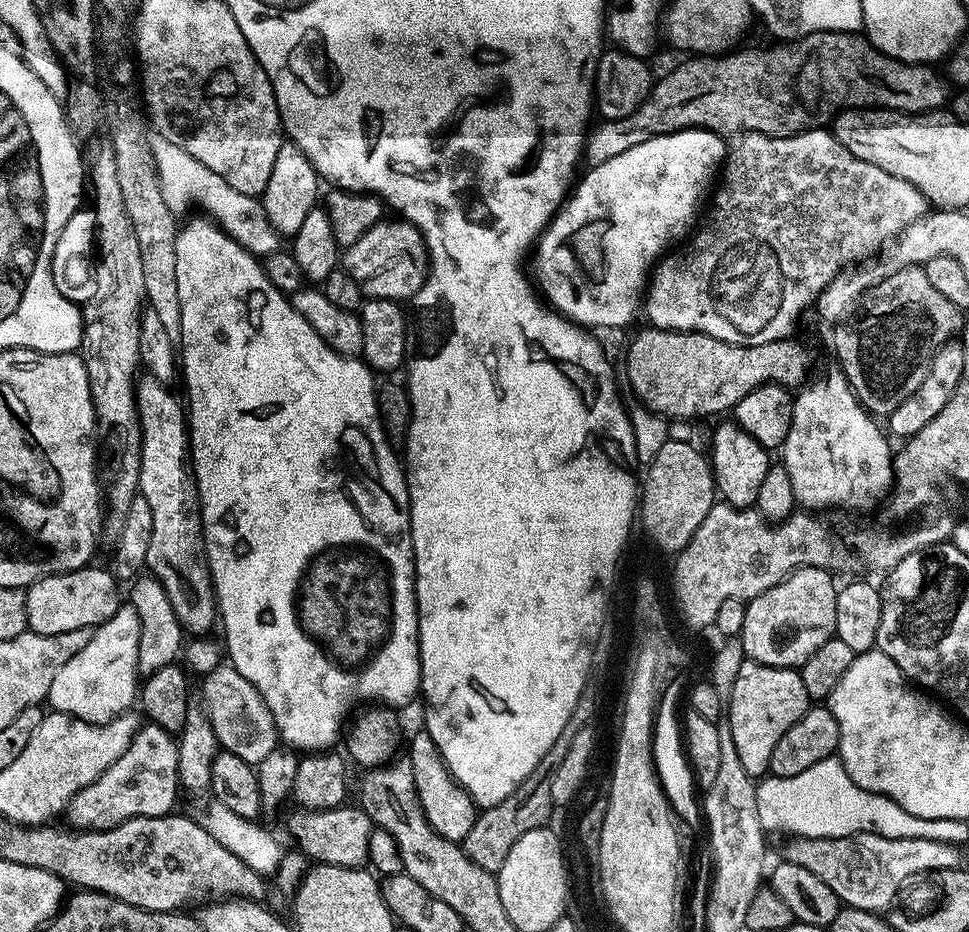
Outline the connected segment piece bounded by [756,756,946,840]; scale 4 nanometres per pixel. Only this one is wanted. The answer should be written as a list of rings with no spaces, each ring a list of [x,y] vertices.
[[[836,756],[793,776],[765,775],[756,785],[758,818],[765,833],[784,832],[792,828],[792,836],[805,840],[830,839],[852,832],[873,832],[886,838],[945,839],[943,820],[927,820],[912,816],[898,802],[870,790],[862,790],[846,774],[844,764]]]

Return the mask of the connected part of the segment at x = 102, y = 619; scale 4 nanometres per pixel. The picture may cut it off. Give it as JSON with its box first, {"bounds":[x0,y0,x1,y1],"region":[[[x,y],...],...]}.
{"bounds":[24,567,122,636],"region":[[[96,567],[79,568],[66,574],[50,574],[46,578],[38,578],[38,582],[31,584],[24,592],[28,628],[38,634],[53,636],[54,634],[66,634],[70,630],[82,630],[83,628],[94,630],[100,624],[105,624],[110,618],[114,618],[114,614],[122,606],[122,600],[120,600],[121,585],[109,569],[107,572],[104,568]]]}

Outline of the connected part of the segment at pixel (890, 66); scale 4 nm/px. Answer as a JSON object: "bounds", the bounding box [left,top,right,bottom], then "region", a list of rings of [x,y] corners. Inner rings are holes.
{"bounds":[586,32,950,165],"region":[[[812,32],[808,35],[802,35],[795,42],[784,42],[778,47],[781,48],[748,48],[745,52],[729,51],[727,54],[712,55],[704,54],[699,58],[688,58],[685,64],[680,64],[673,70],[669,76],[664,76],[655,81],[652,85],[652,91],[634,110],[634,114],[626,114],[626,118],[617,120],[601,119],[600,125],[593,127],[586,137],[586,160],[589,165],[601,164],[606,162],[606,158],[614,158],[614,154],[620,154],[622,150],[628,150],[630,146],[638,146],[638,142],[646,142],[655,136],[661,136],[667,132],[680,132],[684,128],[704,128],[707,132],[716,132],[719,136],[725,138],[735,137],[737,134],[746,132],[764,132],[768,136],[786,136],[793,132],[801,131],[813,123],[815,116],[824,116],[827,112],[831,114],[839,113],[849,106],[875,106],[878,108],[887,108],[893,112],[906,112],[909,114],[932,114],[949,103],[950,84],[943,75],[935,72],[935,67],[927,64],[903,64],[900,60],[887,56],[879,52],[872,44],[869,44],[863,35],[855,32]]]}

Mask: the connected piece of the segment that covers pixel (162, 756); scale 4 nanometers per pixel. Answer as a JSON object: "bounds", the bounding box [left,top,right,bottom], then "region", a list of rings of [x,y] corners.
{"bounds":[66,722,180,832],"region":[[[148,722],[136,732],[126,754],[70,801],[66,809],[67,823],[76,830],[97,832],[129,818],[166,816],[175,809],[172,807],[180,787],[177,739],[160,725]]]}

